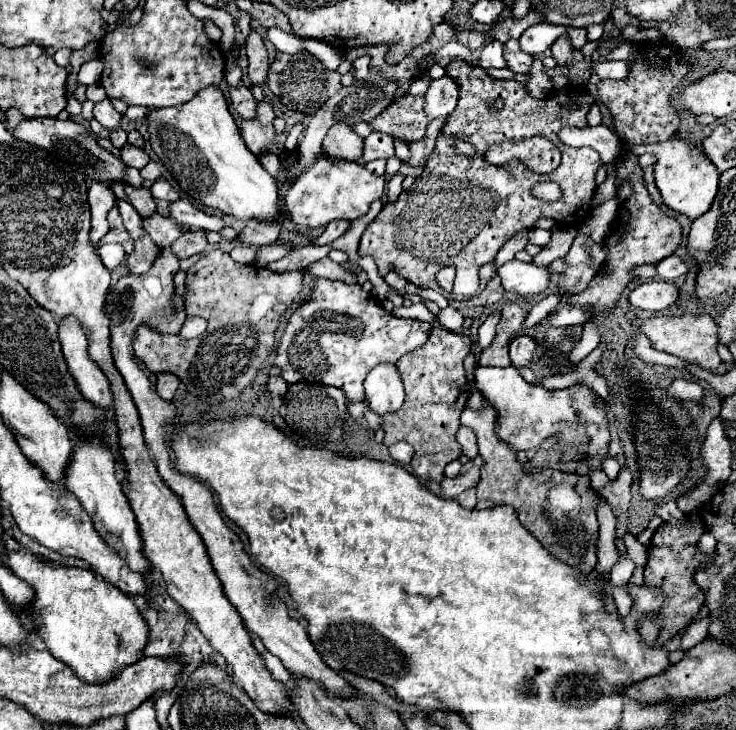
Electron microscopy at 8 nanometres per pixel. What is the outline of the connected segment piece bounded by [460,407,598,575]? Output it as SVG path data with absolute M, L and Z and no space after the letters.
M462 411L460 423L470 427L478 437L480 455L484 467L480 483L476 487L478 499L488 499L494 503L508 503L518 513L520 523L560 561L578 567L584 575L590 573L596 565L596 539L598 539L598 521L596 521L596 501L598 495L590 489L590 481L584 475L562 473L556 469L530 469L524 471L524 465L516 459L516 453L510 443L500 441L494 435L496 411Z

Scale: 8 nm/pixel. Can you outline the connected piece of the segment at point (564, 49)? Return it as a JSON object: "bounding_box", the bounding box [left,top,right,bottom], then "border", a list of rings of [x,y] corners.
{"bounding_box":[550,35,574,65],"border":[[[568,35],[560,37],[560,39],[552,45],[550,53],[552,53],[552,57],[554,57],[554,61],[556,61],[558,65],[570,65],[570,63],[574,61],[574,47],[572,47],[572,43],[570,43],[570,37],[568,37]]]}

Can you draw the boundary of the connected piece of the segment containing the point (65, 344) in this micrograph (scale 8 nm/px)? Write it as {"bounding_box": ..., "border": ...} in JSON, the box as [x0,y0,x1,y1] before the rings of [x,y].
{"bounding_box":[58,317,112,409],"border":[[[66,317],[58,323],[62,353],[68,363],[68,371],[76,379],[84,399],[108,409],[112,405],[110,383],[100,367],[88,355],[88,339],[76,317]]]}

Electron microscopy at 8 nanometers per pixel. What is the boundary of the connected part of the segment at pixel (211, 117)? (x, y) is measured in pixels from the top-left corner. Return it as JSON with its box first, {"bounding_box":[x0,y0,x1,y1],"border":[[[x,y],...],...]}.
{"bounding_box":[146,87,278,219],"border":[[[206,87],[194,95],[192,101],[178,105],[178,107],[160,107],[150,109],[146,115],[146,125],[150,133],[150,147],[160,157],[164,167],[172,173],[172,177],[178,181],[178,185],[194,199],[202,201],[204,205],[212,209],[220,209],[228,215],[234,215],[238,219],[274,219],[278,215],[278,185],[276,179],[270,177],[268,171],[260,165],[258,157],[252,155],[240,135],[240,129],[228,111],[228,103],[220,87]]]}

